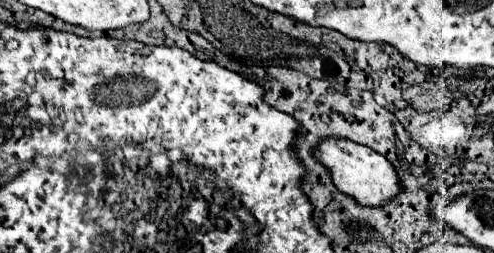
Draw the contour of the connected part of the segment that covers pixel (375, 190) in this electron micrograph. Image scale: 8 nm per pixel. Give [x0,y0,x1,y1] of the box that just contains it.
[315,137,399,207]

